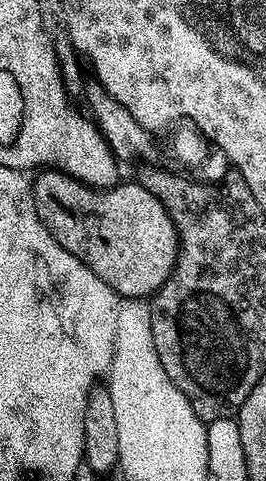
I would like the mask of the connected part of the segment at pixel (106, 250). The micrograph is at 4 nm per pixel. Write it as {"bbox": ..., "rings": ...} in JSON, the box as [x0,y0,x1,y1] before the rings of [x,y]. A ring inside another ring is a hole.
{"bbox":[33,169,178,300],"rings":[[[57,169],[39,170],[33,180],[36,213],[48,233],[52,233],[61,247],[68,249],[72,257],[76,257],[96,273],[123,300],[145,300],[159,291],[164,281],[168,281],[174,271],[174,262],[178,260],[178,231],[174,228],[172,217],[168,217],[164,205],[159,199],[152,197],[152,193],[148,193],[141,182],[119,181],[113,187],[99,189],[81,183]]]}

